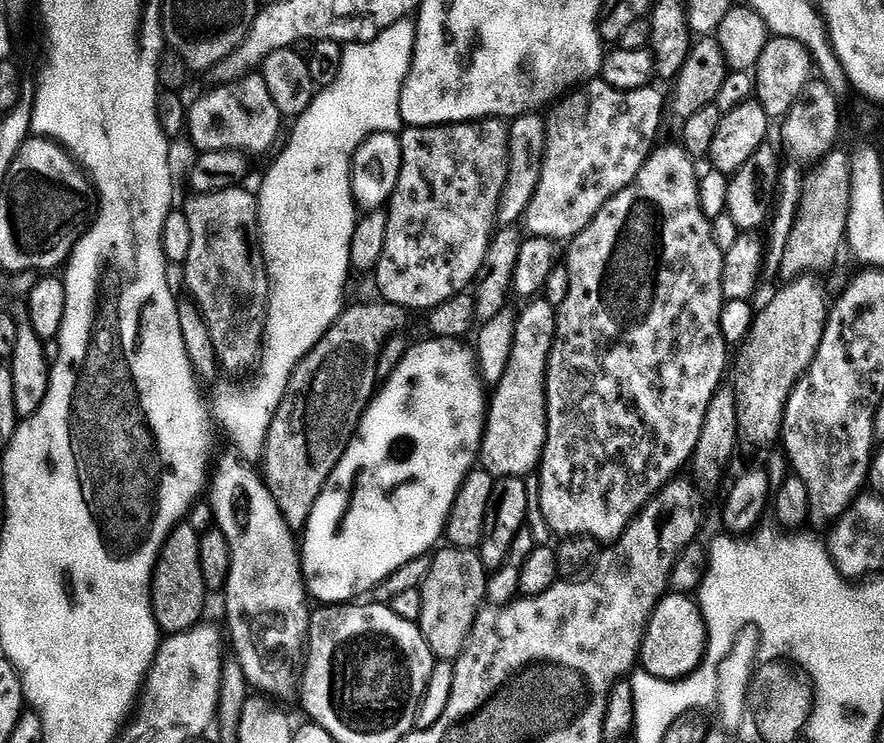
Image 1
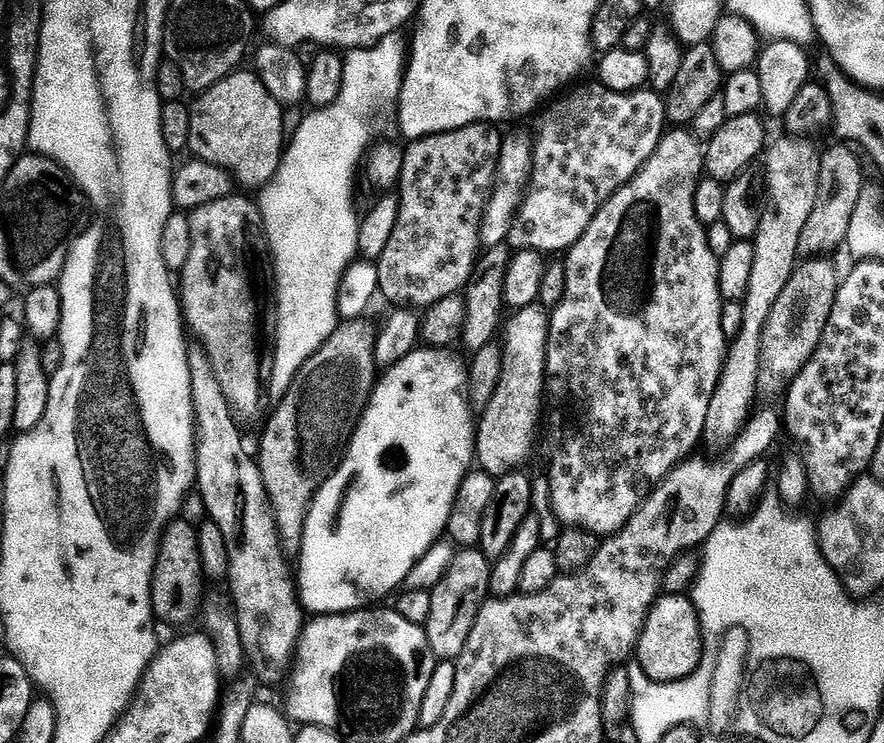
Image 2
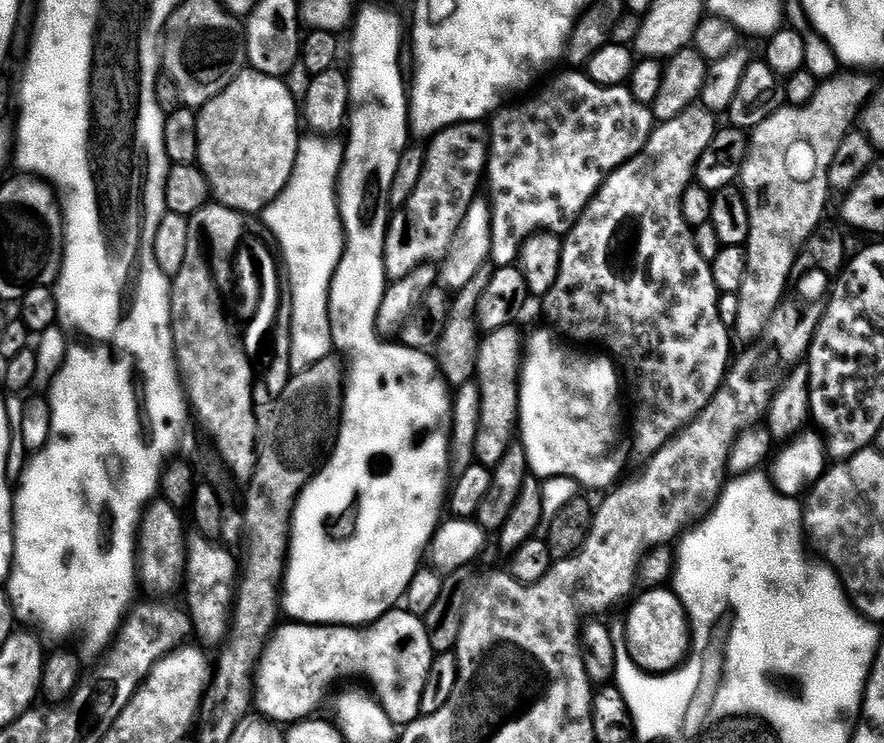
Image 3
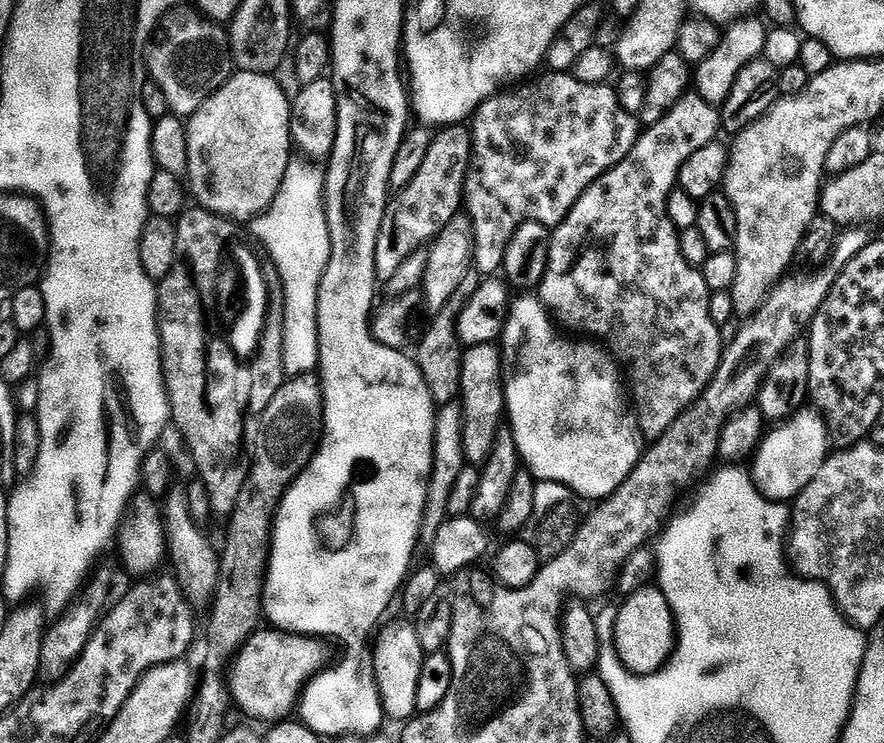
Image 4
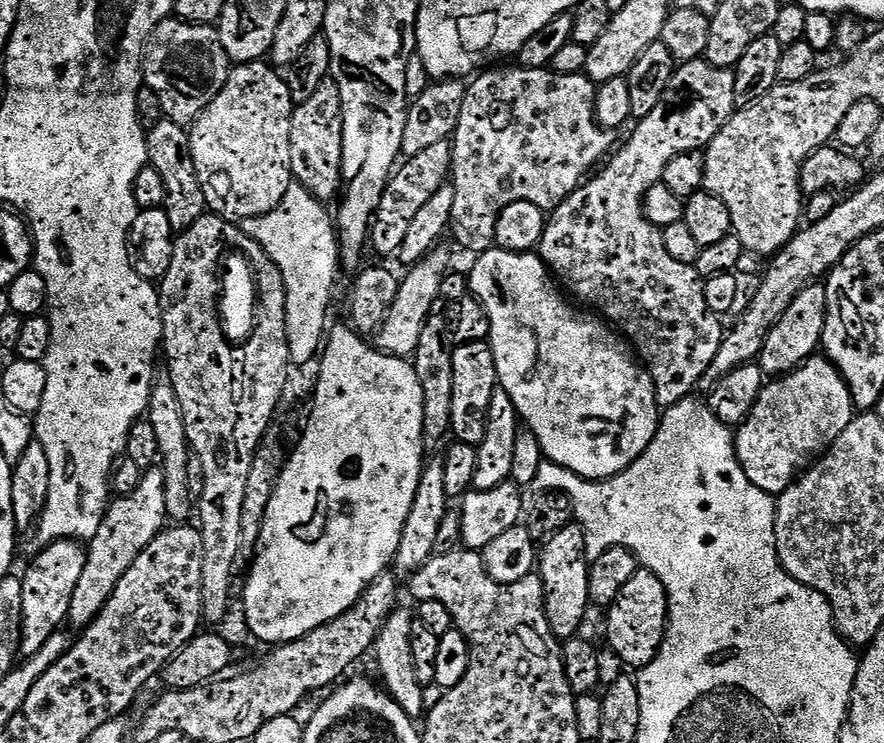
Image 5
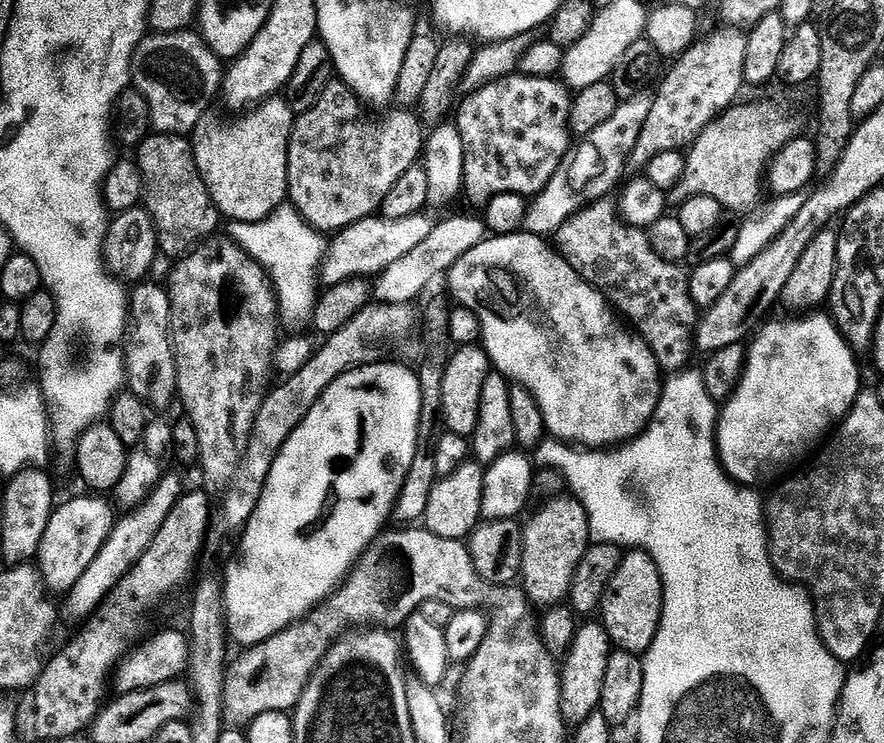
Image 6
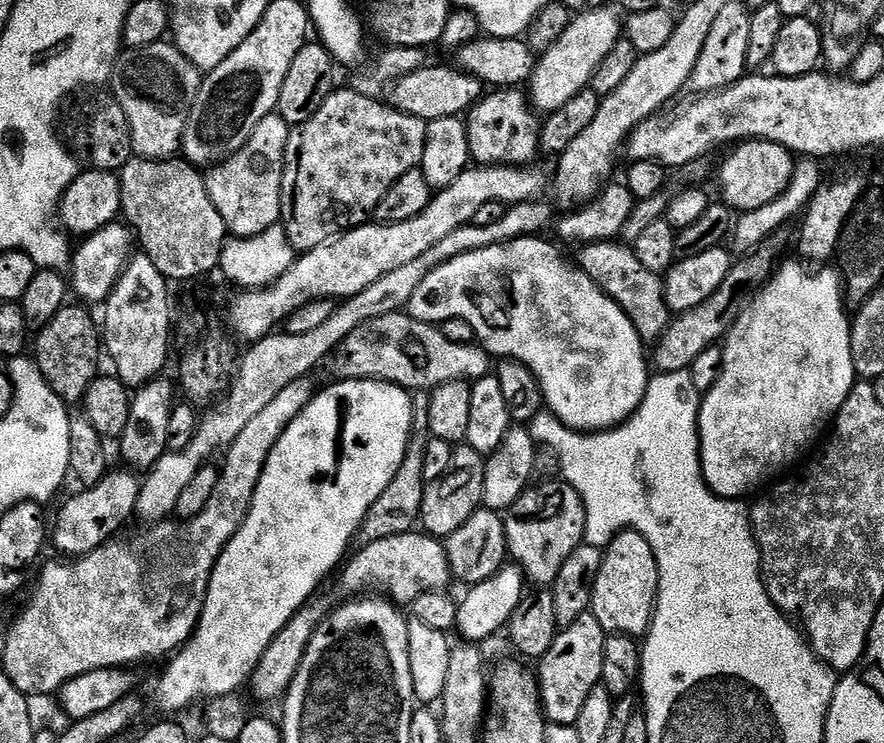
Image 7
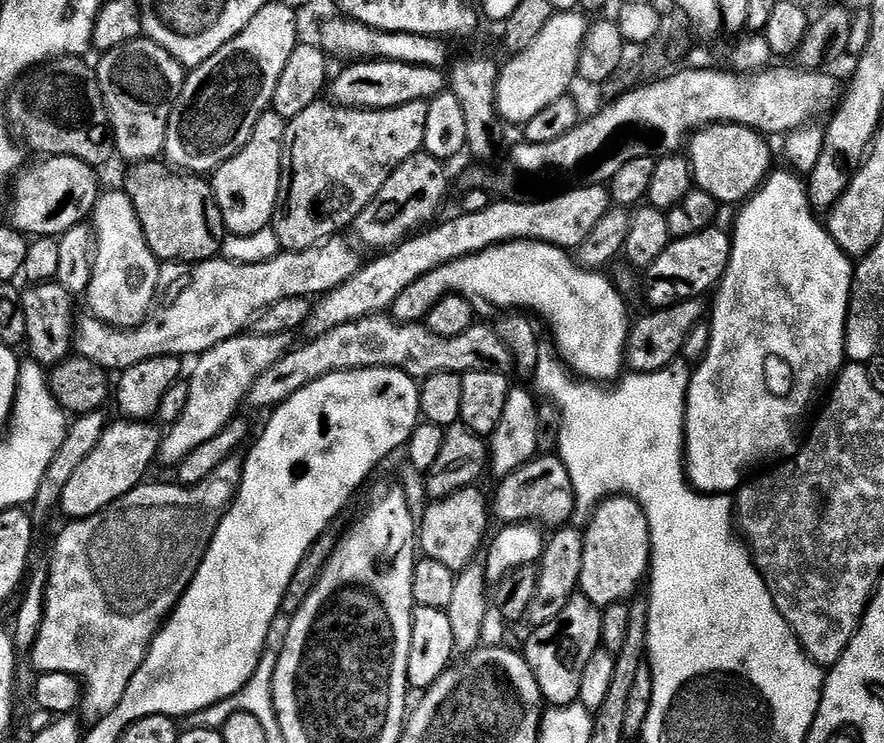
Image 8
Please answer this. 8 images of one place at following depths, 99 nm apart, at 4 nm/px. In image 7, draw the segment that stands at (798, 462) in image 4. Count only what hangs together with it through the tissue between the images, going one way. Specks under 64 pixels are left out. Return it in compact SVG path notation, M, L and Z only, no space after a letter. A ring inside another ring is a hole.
M781 263L773 272L771 280L751 297L750 303L741 311L739 318L722 341L724 361L720 376L714 382L713 388L703 393L700 402L700 468L704 472L704 481L708 483L710 491L715 496L723 496L725 500L744 498L747 492L752 492L755 488L762 487L767 480L782 475L820 435L825 435L826 429L835 421L841 406L846 402L850 390L858 383L852 357L852 325L850 316L844 313L846 296L842 291L841 273L836 270L831 272L831 267L828 266L813 270L803 263L797 263Z

